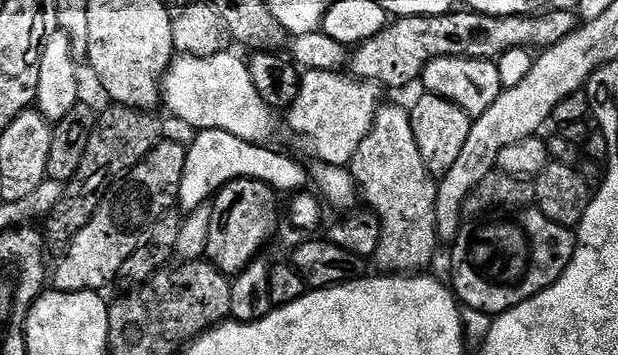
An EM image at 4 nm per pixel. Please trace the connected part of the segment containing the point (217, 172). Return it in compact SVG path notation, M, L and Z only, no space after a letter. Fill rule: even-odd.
M201 130L186 154L184 177L181 178L177 206L192 215L201 210L222 188L232 180L251 178L264 180L279 193L299 192L308 181L305 169L292 158L270 149L265 144L255 144L228 133L227 130Z

